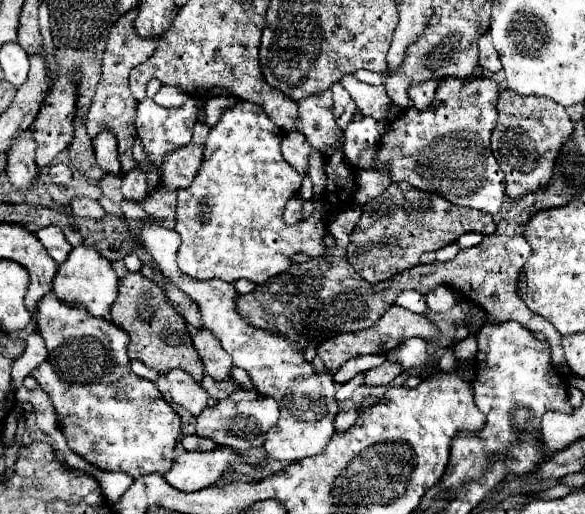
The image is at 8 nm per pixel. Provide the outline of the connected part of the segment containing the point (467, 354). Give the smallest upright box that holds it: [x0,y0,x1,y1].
[454,336,478,360]

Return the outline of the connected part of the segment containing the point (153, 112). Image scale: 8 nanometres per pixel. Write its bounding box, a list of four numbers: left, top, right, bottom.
[136,98,178,168]

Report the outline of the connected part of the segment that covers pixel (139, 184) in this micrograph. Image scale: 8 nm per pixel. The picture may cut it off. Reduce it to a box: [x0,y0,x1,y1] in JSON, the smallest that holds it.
[122,168,148,202]

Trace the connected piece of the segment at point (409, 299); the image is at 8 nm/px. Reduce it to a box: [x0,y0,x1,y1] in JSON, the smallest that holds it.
[394,290,428,314]

